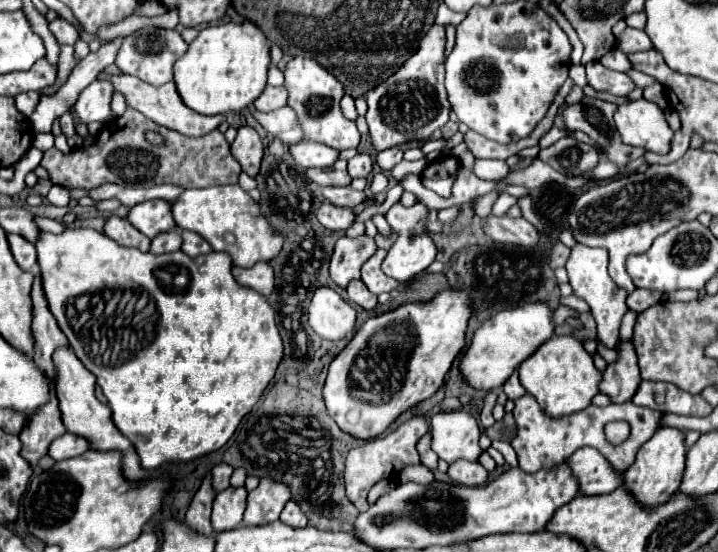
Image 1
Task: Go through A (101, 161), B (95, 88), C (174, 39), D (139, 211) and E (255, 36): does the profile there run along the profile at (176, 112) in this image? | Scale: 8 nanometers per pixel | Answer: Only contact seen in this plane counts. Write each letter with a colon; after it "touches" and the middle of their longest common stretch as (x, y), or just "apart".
A: touches (168, 126)
B: touches (109, 80)
C: touches (145, 81)
D: apart
E: touches (192, 108)

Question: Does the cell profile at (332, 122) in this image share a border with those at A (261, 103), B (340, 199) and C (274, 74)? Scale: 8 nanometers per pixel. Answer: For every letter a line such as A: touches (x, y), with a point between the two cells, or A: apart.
A: touches (288, 94)
B: apart
C: touches (284, 77)

